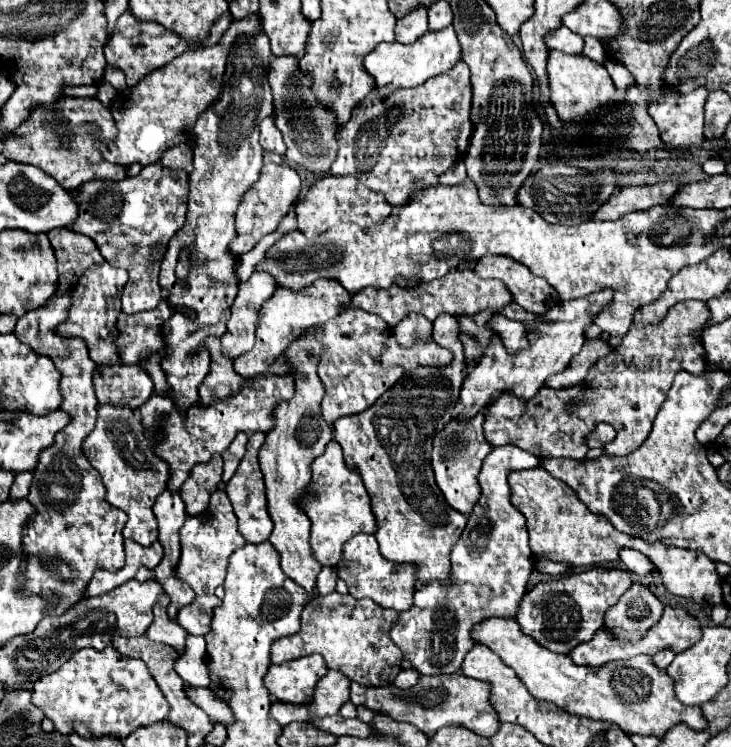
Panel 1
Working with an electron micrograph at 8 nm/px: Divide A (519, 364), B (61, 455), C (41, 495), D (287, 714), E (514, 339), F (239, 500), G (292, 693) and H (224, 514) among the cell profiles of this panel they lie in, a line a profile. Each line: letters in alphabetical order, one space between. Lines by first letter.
A
B C
D
E
F
G
H

